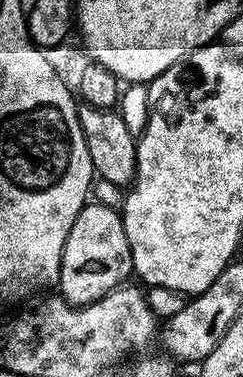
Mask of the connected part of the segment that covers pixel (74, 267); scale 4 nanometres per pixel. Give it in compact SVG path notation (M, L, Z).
M100 202L85 203L62 249L59 294L72 306L85 307L106 297L106 293L110 293L116 287L125 286L132 274L132 254L130 241L126 241L123 214L114 208L107 208Z

